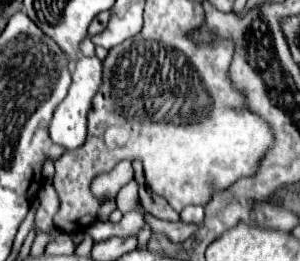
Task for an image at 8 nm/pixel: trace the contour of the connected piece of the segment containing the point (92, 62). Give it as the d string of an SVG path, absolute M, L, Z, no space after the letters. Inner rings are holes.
M83 57L77 61L73 69L73 83L69 87L67 97L57 105L53 119L51 119L51 139L59 145L63 145L67 151L77 149L79 145L85 143L85 133L87 133L87 111L91 107L91 99L97 93L101 85L101 61L97 57Z

